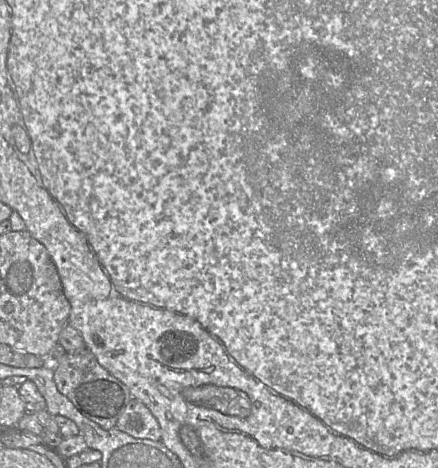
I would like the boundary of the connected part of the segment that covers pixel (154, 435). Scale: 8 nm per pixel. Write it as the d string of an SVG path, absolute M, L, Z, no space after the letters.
M131 398L117 421L116 428L140 439L161 441L158 420L148 407L136 398Z

